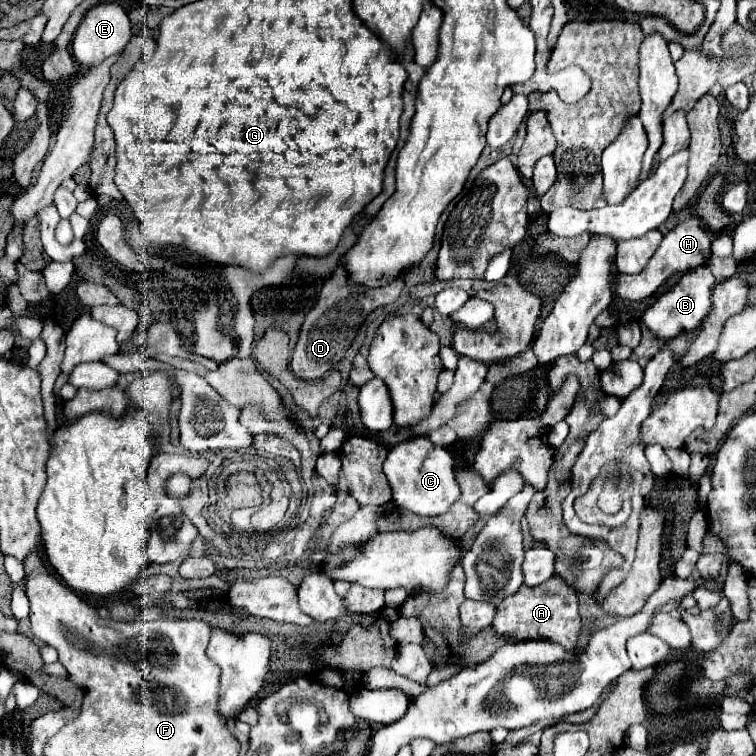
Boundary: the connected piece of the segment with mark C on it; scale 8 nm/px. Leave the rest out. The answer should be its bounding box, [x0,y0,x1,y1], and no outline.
[383,436,461,516]

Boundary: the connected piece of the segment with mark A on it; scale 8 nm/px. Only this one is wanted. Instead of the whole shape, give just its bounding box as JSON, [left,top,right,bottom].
[493,576,581,650]

